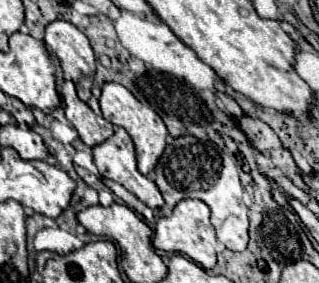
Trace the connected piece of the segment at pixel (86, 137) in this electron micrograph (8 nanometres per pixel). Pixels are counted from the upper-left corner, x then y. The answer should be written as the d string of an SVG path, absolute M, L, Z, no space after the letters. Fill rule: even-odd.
M73 81L63 83L61 99L65 103L67 121L77 129L79 139L85 145L95 147L113 135L113 125L107 119L103 119L101 115L95 115L91 111L91 107L77 97Z

